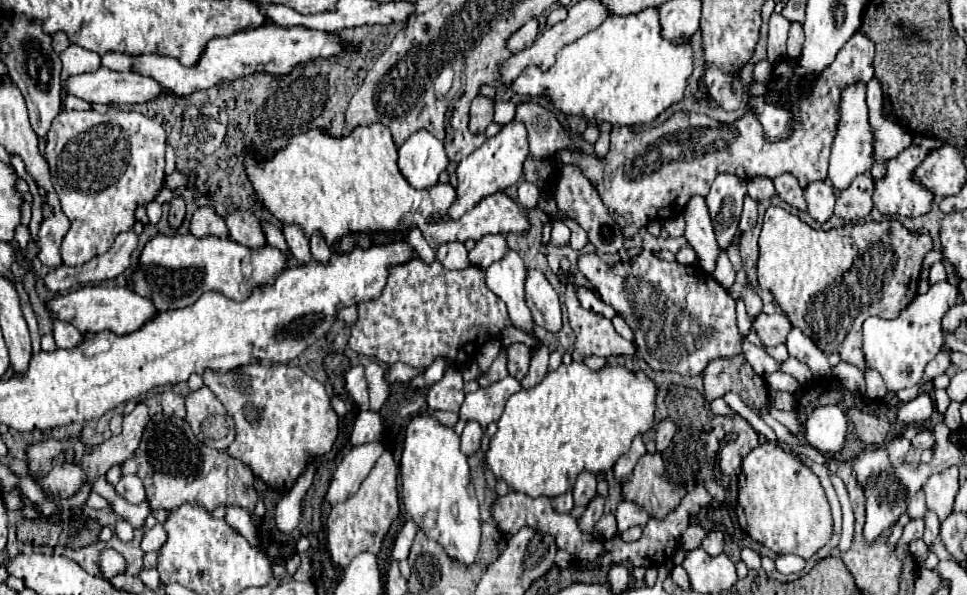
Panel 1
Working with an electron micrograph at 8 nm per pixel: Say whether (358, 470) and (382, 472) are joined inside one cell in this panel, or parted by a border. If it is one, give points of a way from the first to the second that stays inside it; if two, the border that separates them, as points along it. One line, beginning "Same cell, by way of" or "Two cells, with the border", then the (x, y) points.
Two cells, with the border (333, 506), (346, 501), (357, 493), (361, 483), (363, 483), (371, 469), (375, 466), (377, 459), (387, 448)

